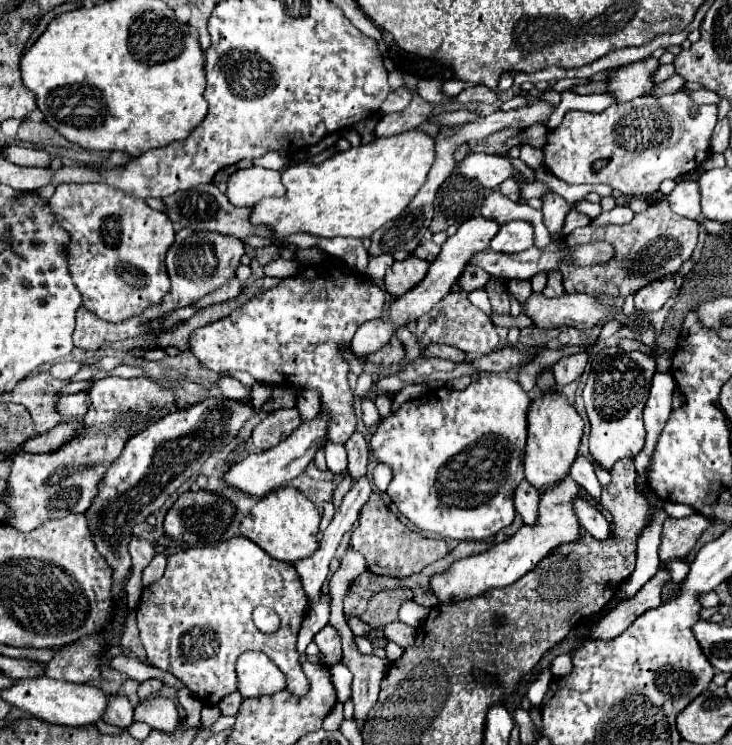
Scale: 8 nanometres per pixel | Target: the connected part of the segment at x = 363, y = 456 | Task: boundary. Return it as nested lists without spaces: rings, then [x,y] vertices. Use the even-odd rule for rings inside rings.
[[[355,431],[349,441],[345,443],[345,449],[347,449],[347,455],[349,455],[349,475],[355,479],[363,477],[365,471],[367,471],[367,461],[369,461],[369,445],[367,445],[367,439],[361,431]]]

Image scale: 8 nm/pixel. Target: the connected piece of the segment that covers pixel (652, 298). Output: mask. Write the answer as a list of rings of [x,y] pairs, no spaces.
[[[663,277],[661,281],[653,281],[653,285],[645,285],[635,293],[635,309],[637,311],[657,311],[661,309],[675,289],[673,277]]]

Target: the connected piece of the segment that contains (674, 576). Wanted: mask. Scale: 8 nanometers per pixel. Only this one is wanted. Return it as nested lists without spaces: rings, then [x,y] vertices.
[[[685,561],[669,562],[664,564],[669,570],[671,581],[676,584],[681,584],[689,572],[689,565]]]

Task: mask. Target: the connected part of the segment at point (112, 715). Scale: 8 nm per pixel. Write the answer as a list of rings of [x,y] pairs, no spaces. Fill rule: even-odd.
[[[109,695],[109,707],[105,711],[103,721],[121,729],[127,729],[133,723],[133,707],[129,705],[129,701],[121,695]]]

